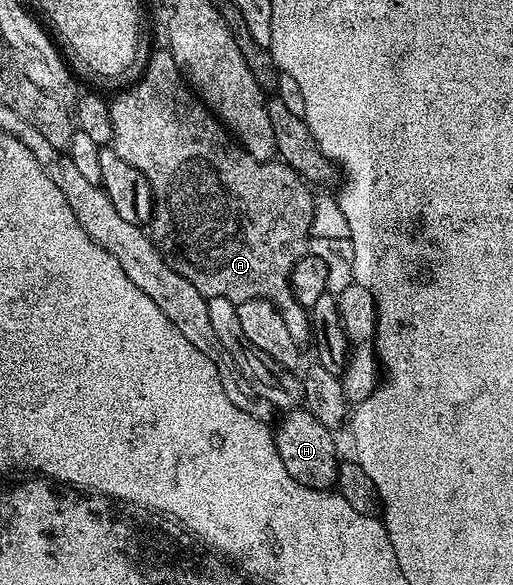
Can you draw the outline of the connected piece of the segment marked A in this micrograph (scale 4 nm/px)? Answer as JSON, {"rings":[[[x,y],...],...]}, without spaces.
{"rings":[[[167,47],[154,50],[152,58],[148,61],[148,66],[144,69],[144,78],[133,89],[128,89],[125,93],[118,94],[116,102],[114,100],[111,102],[110,123],[112,124],[110,148],[119,157],[126,159],[126,163],[130,163],[130,167],[138,167],[138,171],[142,171],[142,175],[146,175],[146,179],[152,184],[154,212],[150,222],[150,236],[152,244],[164,256],[164,261],[167,265],[174,267],[174,271],[178,271],[178,275],[182,275],[182,279],[190,279],[190,283],[194,283],[194,287],[198,287],[198,291],[203,297],[221,297],[237,303],[246,299],[265,297],[267,301],[271,301],[275,305],[276,310],[282,315],[282,319],[286,319],[286,327],[290,330],[294,343],[301,347],[307,346],[312,339],[310,313],[305,306],[300,304],[292,288],[290,270],[298,260],[297,254],[309,248],[310,234],[313,232],[313,230],[311,231],[312,193],[308,190],[310,188],[309,182],[301,177],[295,169],[285,165],[283,161],[279,159],[256,161],[254,155],[250,155],[243,149],[234,140],[231,132],[213,116],[208,106],[190,88],[184,76],[181,75],[180,68],[174,63],[174,55]]]}

